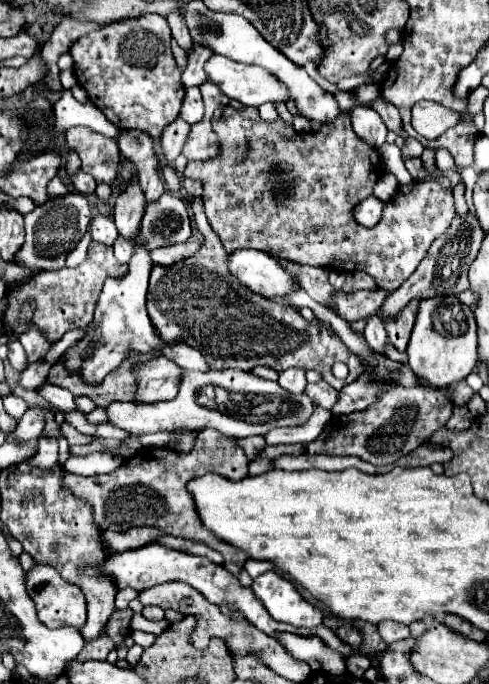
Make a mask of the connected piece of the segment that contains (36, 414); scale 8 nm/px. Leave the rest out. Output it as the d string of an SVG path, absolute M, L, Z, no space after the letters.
M30 407L18 421L18 425L14 427L14 431L10 433L12 439L16 443L26 443L36 439L44 429L44 415L42 415L42 407Z

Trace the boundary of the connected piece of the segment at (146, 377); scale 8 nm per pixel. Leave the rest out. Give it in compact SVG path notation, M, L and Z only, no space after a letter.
M152 357L142 365L134 363L132 365L132 375L136 377L134 401L142 403L172 401L178 393L180 373L182 369L166 357Z

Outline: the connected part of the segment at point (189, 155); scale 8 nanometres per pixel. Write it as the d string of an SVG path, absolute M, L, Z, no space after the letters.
M204 115L202 121L198 121L190 127L190 135L182 149L182 155L186 159L210 159L218 153L218 141L210 127L210 119L212 117Z

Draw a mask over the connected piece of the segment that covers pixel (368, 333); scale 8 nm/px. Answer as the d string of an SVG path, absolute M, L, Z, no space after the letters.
M370 315L366 317L366 329L364 329L364 339L368 341L368 345L382 353L384 351L384 345L388 343L388 337L386 337L386 329L384 329L384 323L380 321L378 315Z

